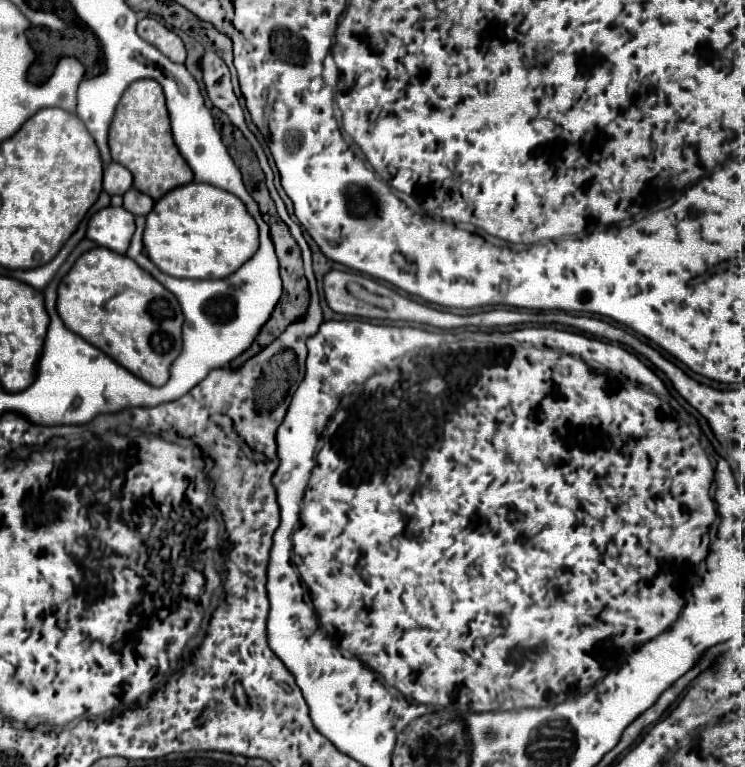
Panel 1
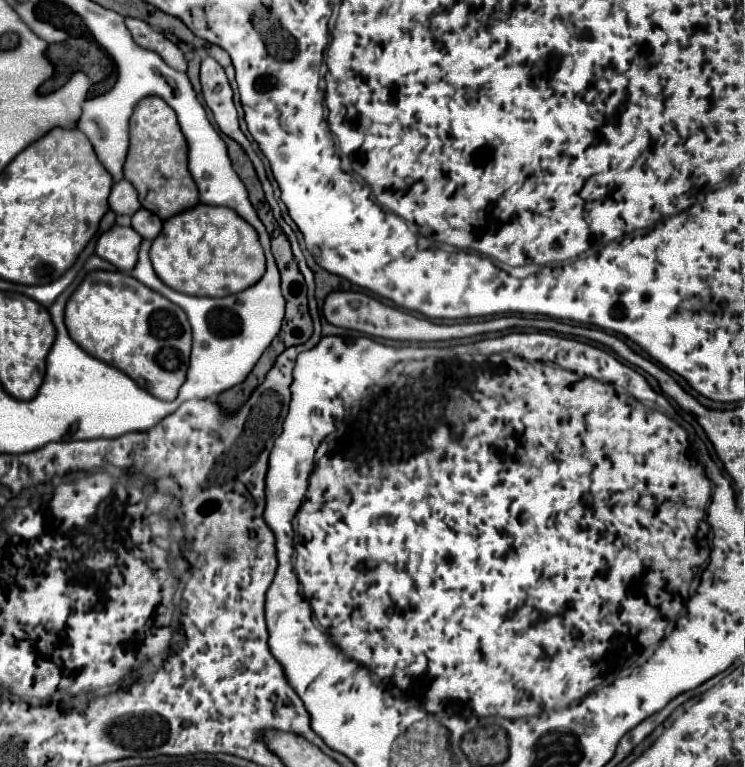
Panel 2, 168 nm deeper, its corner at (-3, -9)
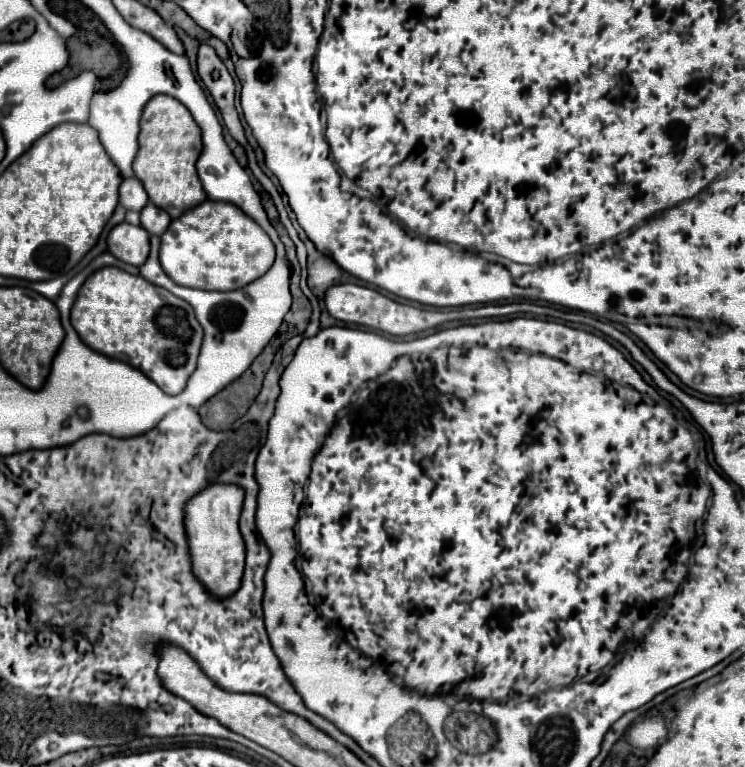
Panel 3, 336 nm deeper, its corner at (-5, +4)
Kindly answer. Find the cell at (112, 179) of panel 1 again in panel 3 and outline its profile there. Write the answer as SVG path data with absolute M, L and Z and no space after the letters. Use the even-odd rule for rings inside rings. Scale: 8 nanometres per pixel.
M124 178L120 184L120 204L126 210L140 212L148 204L148 194L138 178Z

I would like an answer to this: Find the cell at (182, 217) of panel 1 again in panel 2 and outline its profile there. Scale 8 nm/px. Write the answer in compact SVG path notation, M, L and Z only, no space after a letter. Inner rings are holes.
M202 203L164 223L160 237L152 241L150 259L156 275L170 289L200 297L240 293L260 281L266 271L266 257L258 233L232 209Z

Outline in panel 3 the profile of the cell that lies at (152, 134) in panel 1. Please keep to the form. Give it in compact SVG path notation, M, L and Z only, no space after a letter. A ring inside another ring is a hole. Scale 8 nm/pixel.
M158 94L144 106L140 118L138 154L134 158L134 174L144 184L150 202L166 210L172 218L182 216L186 210L208 198L196 174L200 148L200 128L192 114L176 98Z

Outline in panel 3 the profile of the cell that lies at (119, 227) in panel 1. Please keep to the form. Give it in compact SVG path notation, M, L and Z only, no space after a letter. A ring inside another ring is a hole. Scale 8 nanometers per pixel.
M128 222L114 226L106 238L106 244L110 254L132 266L142 266L150 252L148 232L144 232L142 226L134 226Z

